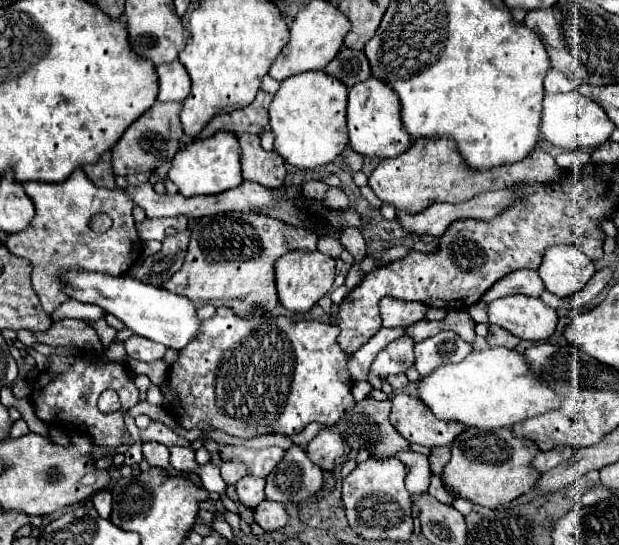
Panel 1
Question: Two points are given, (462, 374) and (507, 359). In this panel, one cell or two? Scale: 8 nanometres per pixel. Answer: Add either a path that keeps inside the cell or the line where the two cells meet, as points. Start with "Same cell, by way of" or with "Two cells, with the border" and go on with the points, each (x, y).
Same cell, by way of (484, 374)

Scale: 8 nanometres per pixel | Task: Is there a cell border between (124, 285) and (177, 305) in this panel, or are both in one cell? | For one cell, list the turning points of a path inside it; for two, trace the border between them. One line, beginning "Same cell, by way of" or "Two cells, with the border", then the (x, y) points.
Same cell, by way of (151, 299)

